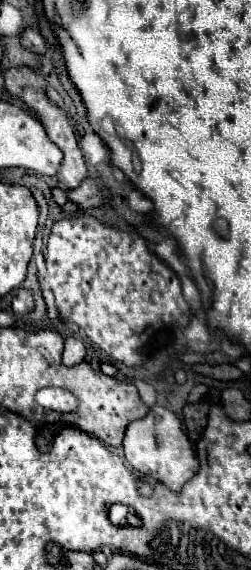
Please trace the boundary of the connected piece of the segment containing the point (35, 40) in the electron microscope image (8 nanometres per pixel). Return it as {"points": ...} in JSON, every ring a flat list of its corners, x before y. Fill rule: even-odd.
{"points":[[26,29,22,33,22,43,26,49,34,51,34,53,46,53,48,51,48,45,46,41,42,39,42,35,38,31,32,31,32,29]]}

